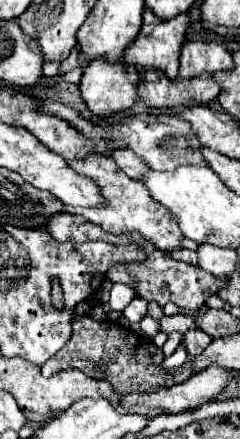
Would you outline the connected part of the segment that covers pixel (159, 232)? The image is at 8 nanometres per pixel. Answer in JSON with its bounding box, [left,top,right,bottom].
[64,156,184,250]

